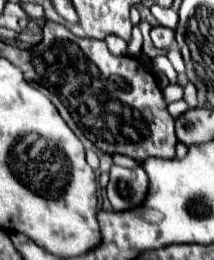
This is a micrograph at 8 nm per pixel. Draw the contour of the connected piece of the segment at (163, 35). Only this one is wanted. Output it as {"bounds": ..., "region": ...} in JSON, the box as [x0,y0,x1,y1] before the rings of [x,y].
{"bounds":[150,26,174,50],"region":[[[154,26],[150,36],[152,36],[152,42],[154,42],[156,48],[168,50],[172,46],[172,42],[174,42],[174,30],[164,28],[164,26]]]}

